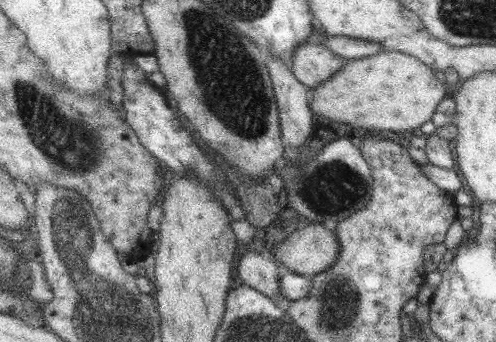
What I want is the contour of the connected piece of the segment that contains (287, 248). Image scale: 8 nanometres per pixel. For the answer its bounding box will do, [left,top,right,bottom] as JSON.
[272,225,338,276]

